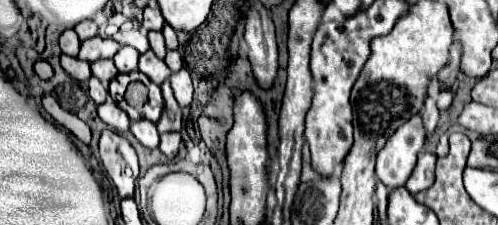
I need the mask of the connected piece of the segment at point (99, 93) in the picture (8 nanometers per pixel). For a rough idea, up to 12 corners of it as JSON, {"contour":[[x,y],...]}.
{"contour":[[97,77],[89,79],[89,97],[97,105],[107,97],[107,89]]}

